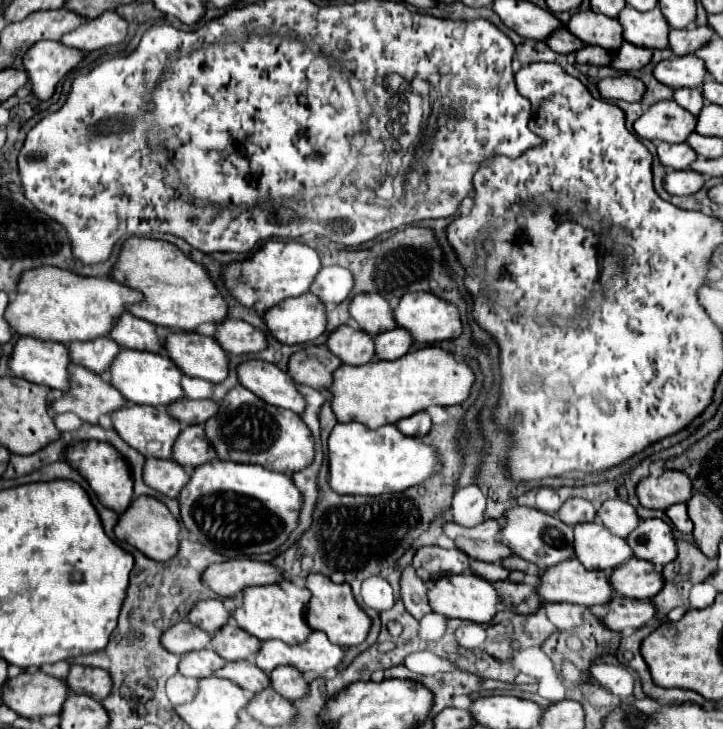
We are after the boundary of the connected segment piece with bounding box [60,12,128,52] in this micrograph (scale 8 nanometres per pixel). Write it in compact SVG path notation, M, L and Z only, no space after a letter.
M106 12L96 20L88 20L80 30L66 34L66 38L60 42L72 48L92 52L106 46L122 44L126 34L128 34L128 22L120 18L116 12Z

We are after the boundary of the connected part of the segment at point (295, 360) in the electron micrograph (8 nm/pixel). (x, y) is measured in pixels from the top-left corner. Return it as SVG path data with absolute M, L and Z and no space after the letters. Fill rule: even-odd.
M306 346L288 358L288 374L294 382L312 386L316 390L328 390L332 384L332 372L342 362L330 354L326 346Z

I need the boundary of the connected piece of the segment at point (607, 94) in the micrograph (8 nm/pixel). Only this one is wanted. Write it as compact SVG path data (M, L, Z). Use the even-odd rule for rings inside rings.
M616 76L616 78L604 78L598 84L598 90L602 98L606 100L626 100L626 102L640 102L646 86L644 82L632 78L632 76Z

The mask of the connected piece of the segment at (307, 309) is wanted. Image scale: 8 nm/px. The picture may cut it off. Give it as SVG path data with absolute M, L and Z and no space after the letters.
M314 294L286 298L272 310L266 310L262 320L268 332L282 344L304 344L316 340L326 330L324 304Z

